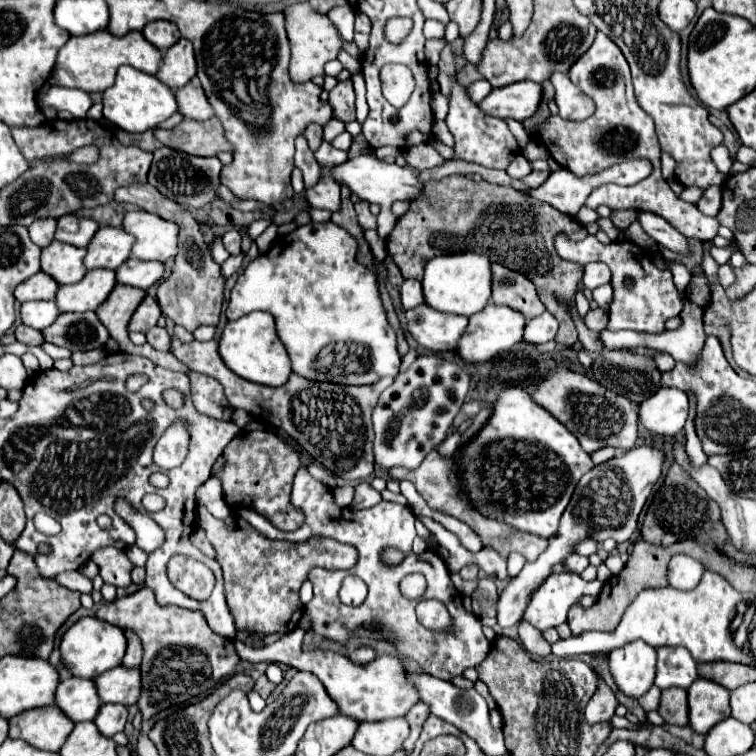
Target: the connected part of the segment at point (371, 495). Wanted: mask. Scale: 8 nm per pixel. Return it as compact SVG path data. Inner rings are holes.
M360 482L360 484L356 484L356 494L354 494L354 500L352 500L350 508L352 508L352 510L370 508L370 506L376 506L380 500L382 500L380 492L376 492L370 484Z

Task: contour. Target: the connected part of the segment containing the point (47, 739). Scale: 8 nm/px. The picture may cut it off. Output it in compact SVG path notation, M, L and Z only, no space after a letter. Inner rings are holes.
M44 706L38 710L26 710L10 718L8 738L30 742L34 748L46 752L58 752L74 724L56 706Z

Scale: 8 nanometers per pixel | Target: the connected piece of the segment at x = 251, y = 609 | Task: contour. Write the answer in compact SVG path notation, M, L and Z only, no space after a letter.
M204 506L196 508L196 522L206 530L206 536L210 544L216 550L216 562L222 566L224 572L224 592L226 592L226 602L230 606L230 612L234 614L234 624L236 630L248 632L252 636L262 634L286 634L294 628L298 628L298 622L304 612L304 604L298 598L298 590L302 582L308 578L308 572L316 566L320 568L330 568L330 570L340 570L340 568L350 568L358 560L358 552L352 546L340 544L330 538L312 538L310 542L278 542L278 540L268 540L260 536L252 526L242 516L228 516L226 520L216 520Z

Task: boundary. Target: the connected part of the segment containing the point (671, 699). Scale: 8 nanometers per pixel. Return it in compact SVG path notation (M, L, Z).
M666 688L666 690L662 690L658 712L666 720L666 724L686 726L688 724L686 690L682 690L682 688Z

